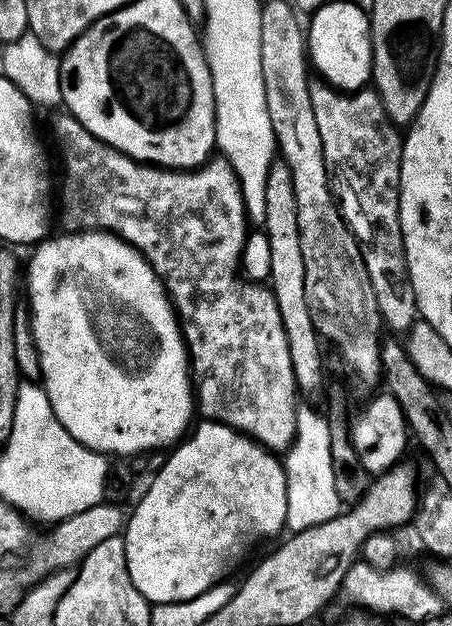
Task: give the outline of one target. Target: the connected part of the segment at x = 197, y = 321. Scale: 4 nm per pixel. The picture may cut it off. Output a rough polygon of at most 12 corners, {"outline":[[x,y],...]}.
{"outline":[[54,117],[62,229],[166,286],[196,409],[271,451],[300,390],[273,291],[240,276],[221,155],[164,169]]}

